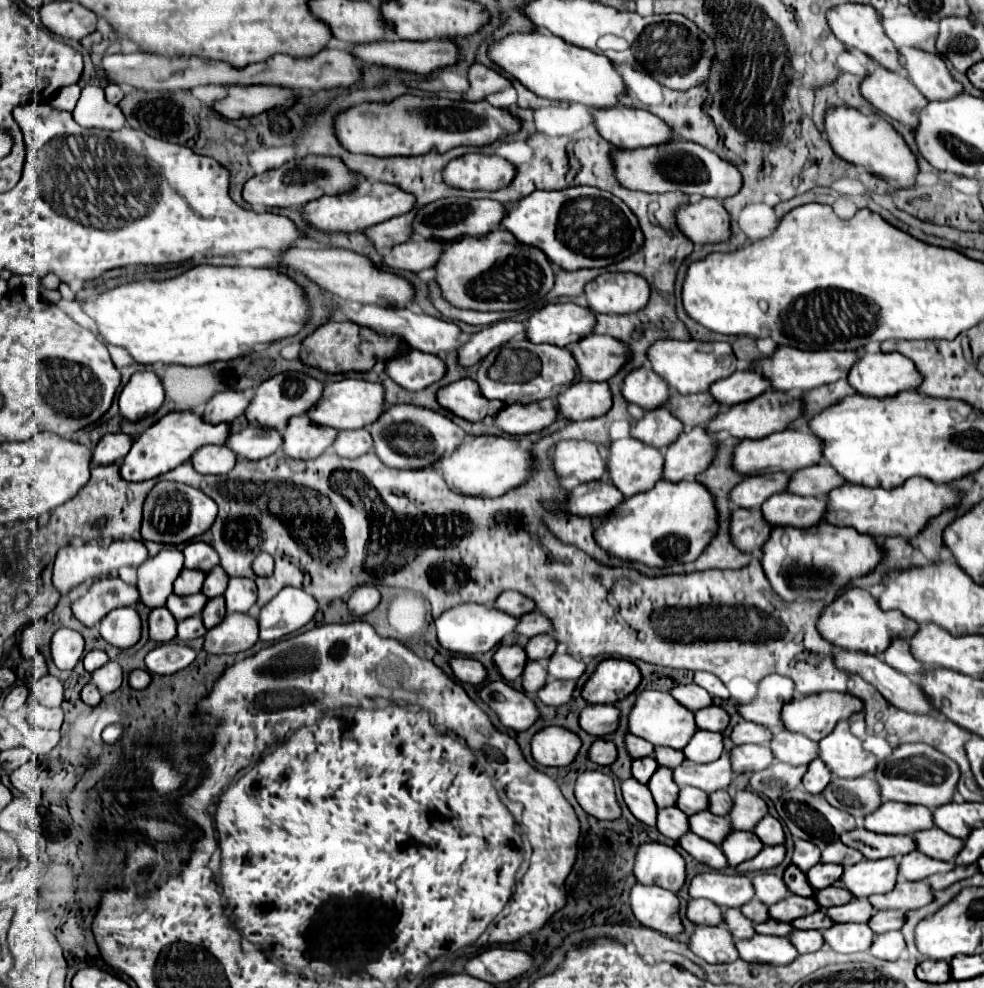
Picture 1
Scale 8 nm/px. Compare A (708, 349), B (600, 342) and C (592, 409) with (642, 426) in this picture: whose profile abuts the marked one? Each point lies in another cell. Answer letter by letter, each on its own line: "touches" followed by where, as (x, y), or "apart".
A: apart
B: apart
C: apart

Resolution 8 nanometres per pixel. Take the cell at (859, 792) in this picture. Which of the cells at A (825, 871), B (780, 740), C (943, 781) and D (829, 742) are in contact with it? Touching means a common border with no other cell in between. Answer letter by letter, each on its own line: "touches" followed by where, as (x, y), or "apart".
A: apart
B: apart
C: touches (878, 786)
D: touches (851, 778)

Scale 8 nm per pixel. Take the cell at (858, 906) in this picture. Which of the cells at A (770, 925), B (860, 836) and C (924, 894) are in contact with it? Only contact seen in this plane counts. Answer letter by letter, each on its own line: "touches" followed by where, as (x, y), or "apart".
A: apart
B: apart
C: touches (871, 903)

